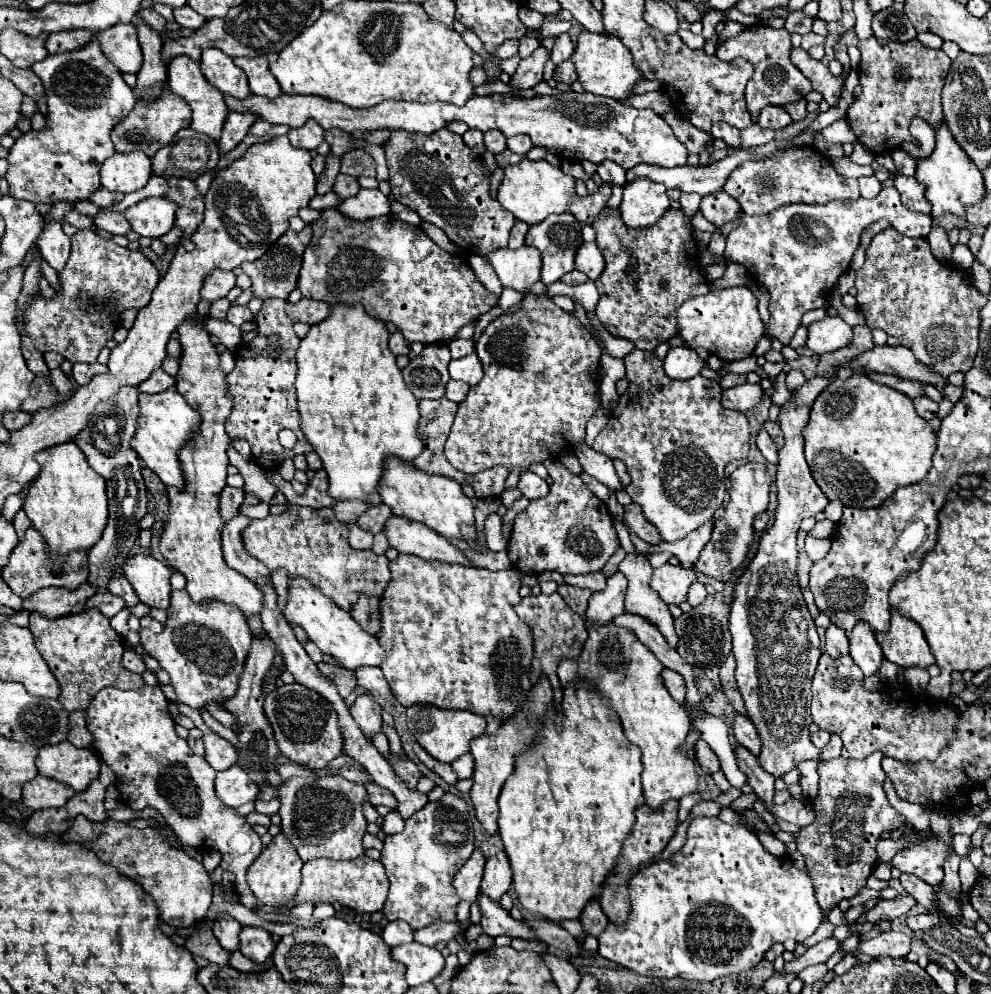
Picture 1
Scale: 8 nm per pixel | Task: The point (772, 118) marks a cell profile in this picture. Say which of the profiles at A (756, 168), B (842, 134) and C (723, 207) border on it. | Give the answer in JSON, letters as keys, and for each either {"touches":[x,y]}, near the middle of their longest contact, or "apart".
{"A":"apart","B":"apart","C":"apart"}

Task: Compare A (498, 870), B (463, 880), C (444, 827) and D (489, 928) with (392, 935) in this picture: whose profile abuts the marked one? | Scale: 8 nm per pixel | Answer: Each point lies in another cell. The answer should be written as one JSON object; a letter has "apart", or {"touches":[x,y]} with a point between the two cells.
{"A":"apart","B":"apart","C":{"touches":[403,922]},"D":"apart"}

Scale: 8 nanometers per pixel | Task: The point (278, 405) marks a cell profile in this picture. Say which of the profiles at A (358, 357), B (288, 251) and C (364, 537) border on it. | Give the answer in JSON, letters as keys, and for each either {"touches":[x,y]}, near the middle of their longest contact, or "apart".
{"A":{"touches":[295,399]},"B":{"touches":[276,297]},"C":"apart"}

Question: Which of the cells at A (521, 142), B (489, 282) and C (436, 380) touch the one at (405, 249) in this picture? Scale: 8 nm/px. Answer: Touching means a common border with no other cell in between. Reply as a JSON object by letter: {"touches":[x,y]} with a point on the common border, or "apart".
{"A":"apart","B":{"touches":[479,279]},"C":{"touches":[434,343]}}

